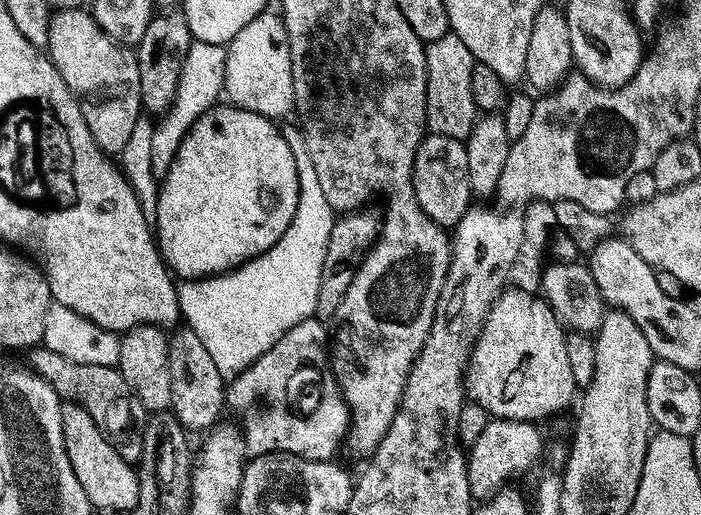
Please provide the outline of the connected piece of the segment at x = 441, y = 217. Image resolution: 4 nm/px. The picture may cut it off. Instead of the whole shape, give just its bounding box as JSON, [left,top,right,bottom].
[412,135,474,230]

